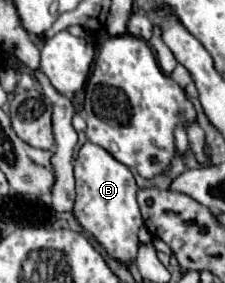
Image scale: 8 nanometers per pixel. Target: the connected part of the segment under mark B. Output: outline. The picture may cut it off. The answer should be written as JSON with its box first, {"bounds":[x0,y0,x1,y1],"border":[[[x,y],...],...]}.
{"bounds":[73,143,143,267],"border":[[[85,143],[75,159],[75,183],[77,183],[77,201],[73,215],[81,223],[81,227],[93,235],[93,239],[107,251],[107,255],[119,261],[123,267],[127,263],[135,263],[139,239],[137,233],[143,227],[143,219],[137,205],[137,183],[133,179],[131,169],[121,161],[115,161],[105,149],[99,145]]]}

